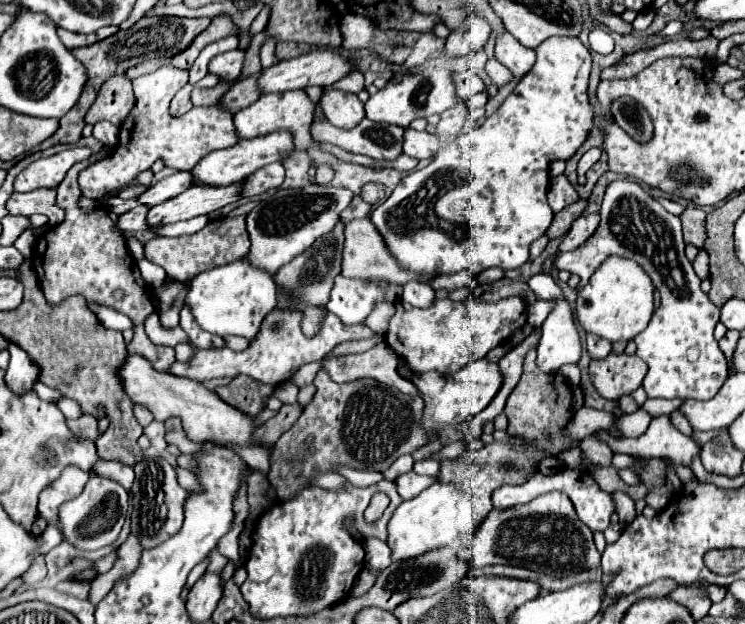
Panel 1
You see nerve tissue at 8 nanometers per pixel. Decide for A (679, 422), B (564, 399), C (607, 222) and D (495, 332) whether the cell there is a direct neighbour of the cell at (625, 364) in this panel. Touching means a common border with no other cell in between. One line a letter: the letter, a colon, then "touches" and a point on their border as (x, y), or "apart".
A: apart
B: apart
C: touches (647, 367)
D: apart

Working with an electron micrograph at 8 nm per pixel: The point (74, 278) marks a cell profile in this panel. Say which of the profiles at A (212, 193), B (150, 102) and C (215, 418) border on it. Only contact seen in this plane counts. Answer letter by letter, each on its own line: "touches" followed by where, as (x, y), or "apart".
A: apart
B: touches (88, 166)
C: touches (148, 361)

